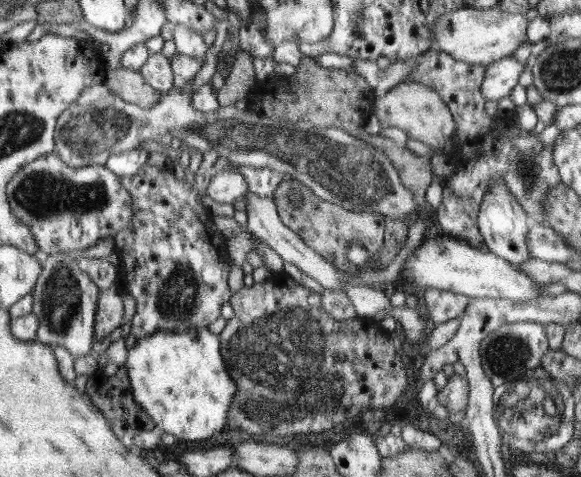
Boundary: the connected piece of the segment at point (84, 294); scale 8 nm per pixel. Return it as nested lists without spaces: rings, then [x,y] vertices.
[[[54,251],[54,253],[49,254],[32,294],[34,300],[33,314],[39,319],[36,341],[51,345],[51,349],[55,349],[55,346],[61,345],[67,348],[67,352],[73,355],[74,359],[83,355],[91,355],[91,345],[93,345],[93,317],[95,317],[95,309],[98,309],[98,285],[94,281],[91,281],[87,272],[79,268],[79,262],[76,261],[78,258],[77,253],[65,252],[63,254],[61,251]]]

